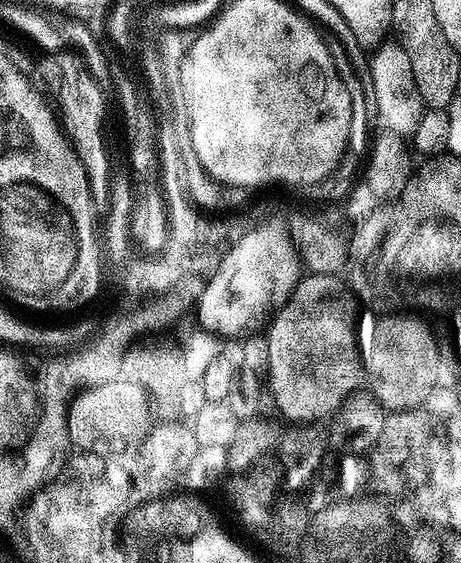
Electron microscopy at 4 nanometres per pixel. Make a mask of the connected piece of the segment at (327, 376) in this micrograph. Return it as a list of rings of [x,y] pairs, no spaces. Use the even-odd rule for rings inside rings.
[[[332,274],[301,275],[300,279],[296,282],[296,288],[289,293],[287,300],[275,309],[274,315],[271,317],[271,320],[273,319],[272,325],[269,326],[268,332],[266,331],[266,359],[268,361],[266,388],[270,393],[270,400],[272,396],[273,402],[276,403],[277,410],[280,411],[286,419],[292,420],[288,422],[295,422],[297,425],[327,421],[329,417],[340,409],[344,399],[346,399],[351,392],[357,391],[362,384],[362,352],[359,347],[356,349],[356,304],[352,301],[354,296],[350,291],[349,285],[345,283],[343,279],[340,279],[341,281],[336,279],[340,278]]]

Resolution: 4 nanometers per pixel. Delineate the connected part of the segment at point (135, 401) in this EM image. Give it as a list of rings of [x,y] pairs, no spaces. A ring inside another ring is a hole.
[[[117,378],[105,384],[85,387],[84,392],[73,395],[68,405],[68,443],[81,453],[92,453],[102,457],[115,457],[127,448],[135,449],[148,434],[154,417],[146,390],[133,380]]]

